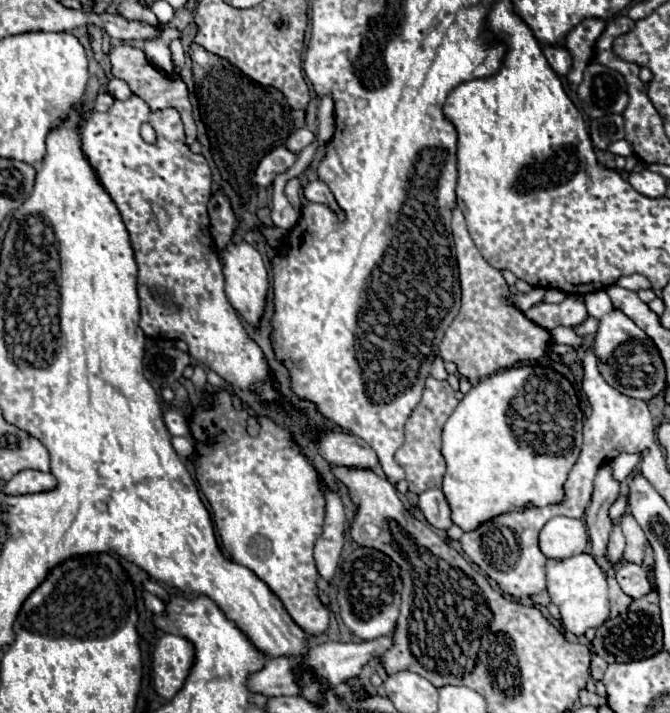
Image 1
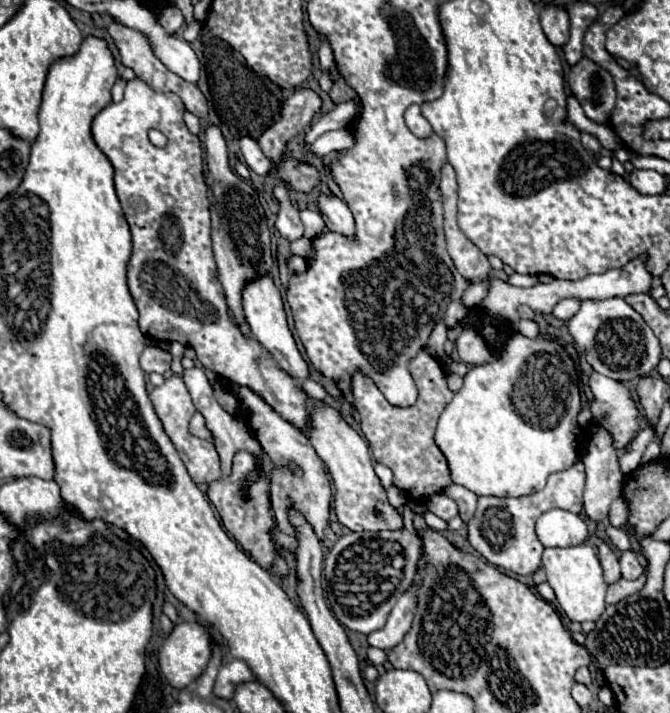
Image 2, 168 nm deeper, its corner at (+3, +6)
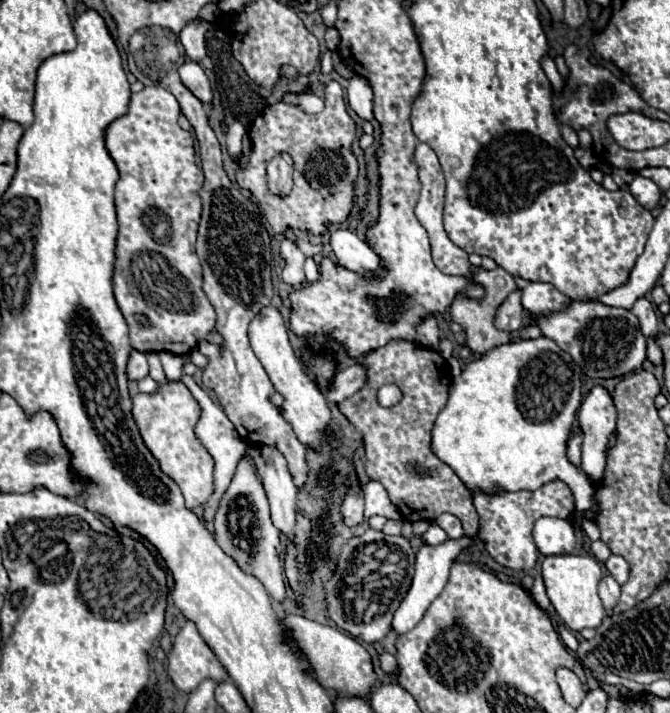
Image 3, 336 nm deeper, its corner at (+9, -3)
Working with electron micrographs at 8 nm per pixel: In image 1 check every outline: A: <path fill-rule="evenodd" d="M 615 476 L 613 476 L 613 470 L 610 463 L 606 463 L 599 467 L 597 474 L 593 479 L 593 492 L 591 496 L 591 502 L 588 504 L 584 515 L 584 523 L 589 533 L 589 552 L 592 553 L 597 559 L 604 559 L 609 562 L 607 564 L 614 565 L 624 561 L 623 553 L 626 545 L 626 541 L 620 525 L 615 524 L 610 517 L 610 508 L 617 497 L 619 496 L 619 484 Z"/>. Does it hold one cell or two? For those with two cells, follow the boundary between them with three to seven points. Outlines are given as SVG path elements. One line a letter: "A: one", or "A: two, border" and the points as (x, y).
A: two, border (614, 523), (609, 532), (604, 558)

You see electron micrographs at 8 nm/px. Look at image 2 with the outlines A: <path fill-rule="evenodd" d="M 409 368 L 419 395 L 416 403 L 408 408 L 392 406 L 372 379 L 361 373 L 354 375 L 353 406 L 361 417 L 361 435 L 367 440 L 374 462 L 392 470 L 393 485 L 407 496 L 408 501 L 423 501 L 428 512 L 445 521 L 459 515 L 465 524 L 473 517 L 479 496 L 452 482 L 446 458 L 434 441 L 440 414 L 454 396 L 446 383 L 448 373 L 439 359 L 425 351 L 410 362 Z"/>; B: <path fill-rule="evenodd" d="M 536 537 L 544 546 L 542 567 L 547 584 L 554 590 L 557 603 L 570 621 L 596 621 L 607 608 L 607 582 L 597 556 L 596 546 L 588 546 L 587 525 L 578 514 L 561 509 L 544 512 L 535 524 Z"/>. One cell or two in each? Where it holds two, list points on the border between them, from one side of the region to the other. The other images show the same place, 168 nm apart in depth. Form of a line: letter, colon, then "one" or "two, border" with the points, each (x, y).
A: two, border (423, 501), (432, 493), (444, 492), (455, 502), (459, 514)
B: two, border (587, 542), (566, 547), (544, 548)

